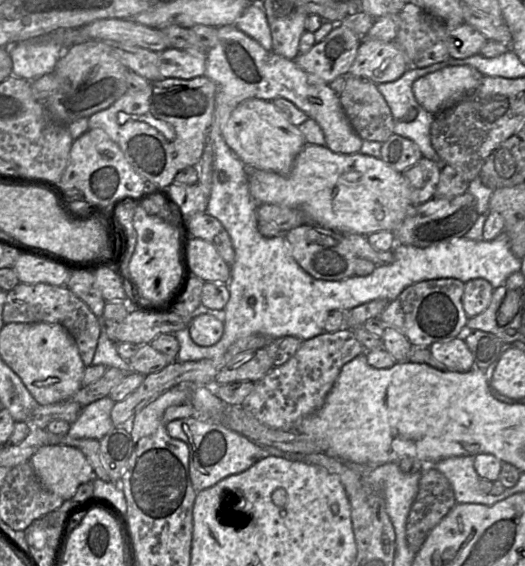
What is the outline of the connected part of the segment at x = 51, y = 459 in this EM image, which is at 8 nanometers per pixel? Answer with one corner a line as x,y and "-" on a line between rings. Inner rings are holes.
45,445
29,461
44,488
64,501
71,500
80,485
97,478
86,456
73,446

